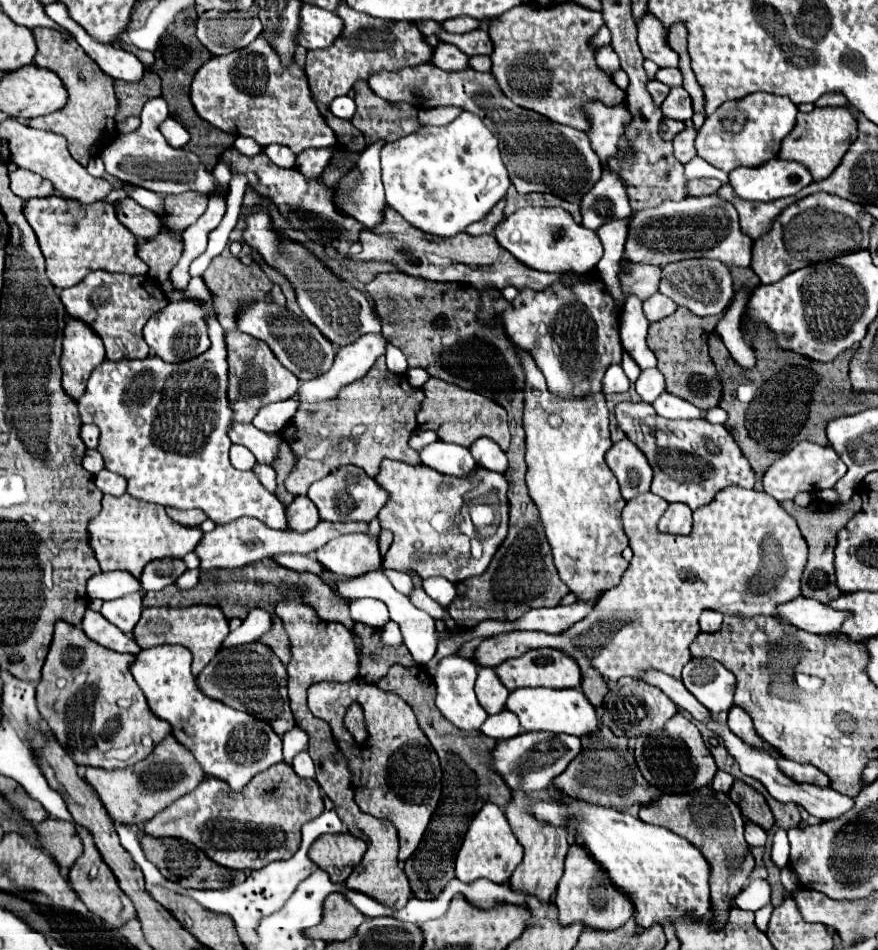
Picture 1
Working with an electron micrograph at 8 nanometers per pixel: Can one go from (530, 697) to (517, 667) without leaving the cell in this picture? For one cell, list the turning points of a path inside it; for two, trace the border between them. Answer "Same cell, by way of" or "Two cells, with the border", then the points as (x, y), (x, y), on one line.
Two cells, with the border (511, 693), (515, 692), (516, 690), (519, 690), (520, 688), (527, 687), (544, 687), (558, 690), (563, 690), (566, 688), (581, 688)

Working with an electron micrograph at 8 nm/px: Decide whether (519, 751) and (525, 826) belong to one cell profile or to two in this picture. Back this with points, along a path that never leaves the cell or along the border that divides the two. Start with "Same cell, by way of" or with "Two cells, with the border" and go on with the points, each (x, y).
Two cells, with the border (511, 791), (523, 790), (524, 792), (530, 793), (544, 789)

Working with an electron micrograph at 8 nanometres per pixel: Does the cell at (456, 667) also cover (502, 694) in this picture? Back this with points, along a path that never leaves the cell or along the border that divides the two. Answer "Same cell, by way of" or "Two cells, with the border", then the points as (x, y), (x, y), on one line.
Two cells, with the border (481, 667), (477, 675), (475, 691), (477, 699), (480, 701), (482, 708), (484, 708), (484, 710), (486, 710), (486, 712), (489, 715)

